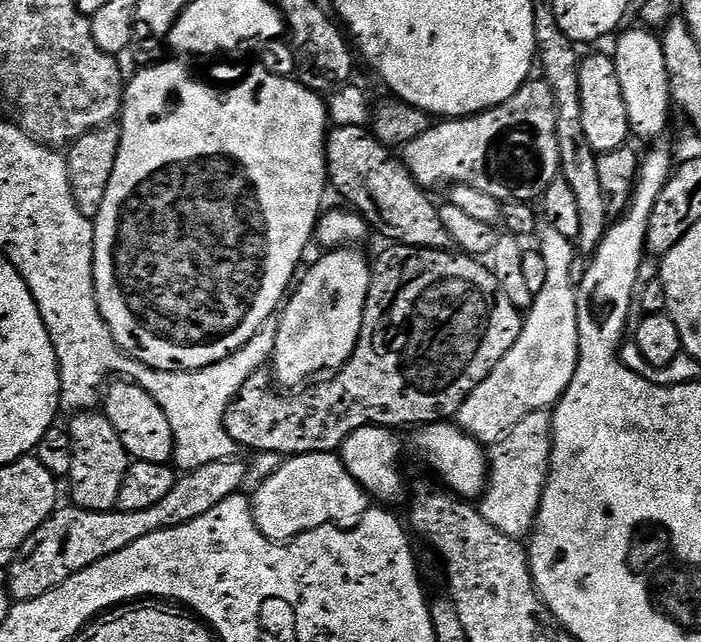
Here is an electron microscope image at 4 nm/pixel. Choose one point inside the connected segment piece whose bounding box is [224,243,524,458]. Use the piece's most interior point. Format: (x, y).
(436, 323)

